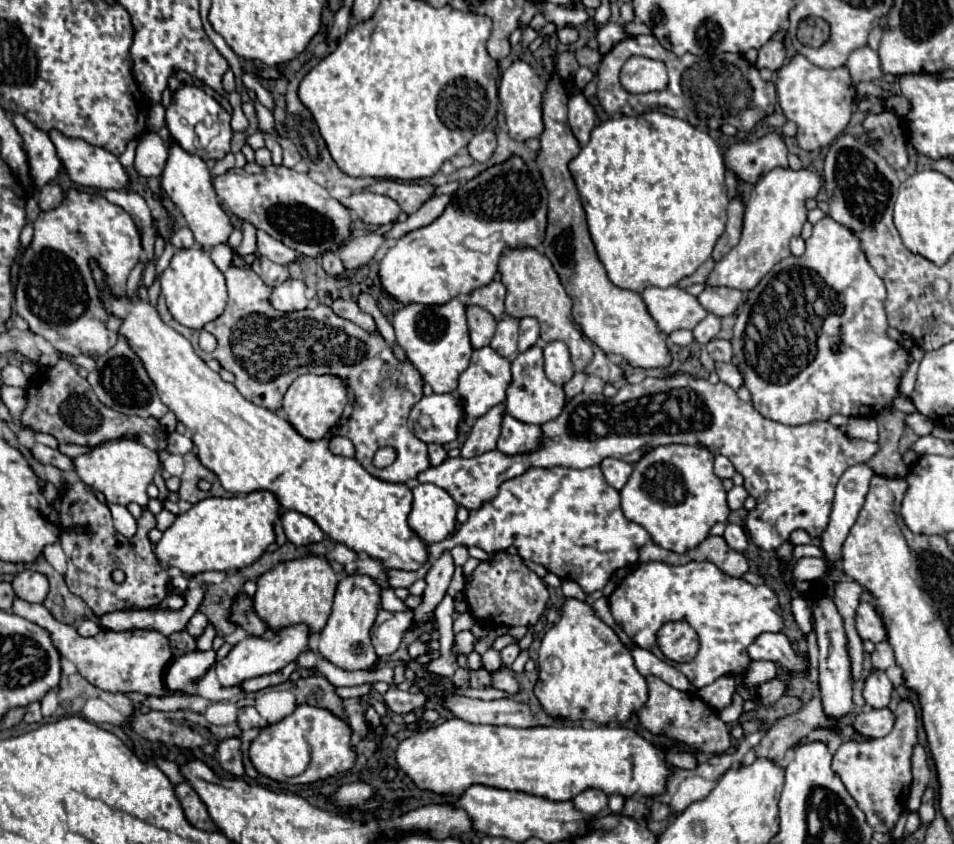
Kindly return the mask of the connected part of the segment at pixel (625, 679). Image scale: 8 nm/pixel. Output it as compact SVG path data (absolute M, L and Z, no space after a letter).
M569 598L561 608L561 618L543 636L539 648L539 680L535 684L535 696L549 716L561 716L563 720L591 720L597 724L625 722L633 712L637 712L647 700L647 684L639 674L631 652L621 644L619 636L595 614L593 606Z

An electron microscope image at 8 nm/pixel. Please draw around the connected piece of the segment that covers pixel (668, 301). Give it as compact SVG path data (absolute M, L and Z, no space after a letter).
M677 286L647 288L643 300L649 314L665 334L675 330L693 330L707 316L701 302Z

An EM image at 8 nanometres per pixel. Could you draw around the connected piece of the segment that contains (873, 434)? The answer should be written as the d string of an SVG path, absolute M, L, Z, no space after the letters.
M849 418L847 434L853 438L863 438L877 442L877 422L873 418Z

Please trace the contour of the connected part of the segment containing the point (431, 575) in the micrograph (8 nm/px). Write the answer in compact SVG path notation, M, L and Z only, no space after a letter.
M447 550L437 560L431 562L431 568L425 576L427 588L423 592L421 612L417 612L417 624L427 622L429 616L433 614L433 610L437 608L437 604L443 600L443 596L447 592L447 586L453 578L453 572L455 572L455 562L453 562L451 552L447 552Z

